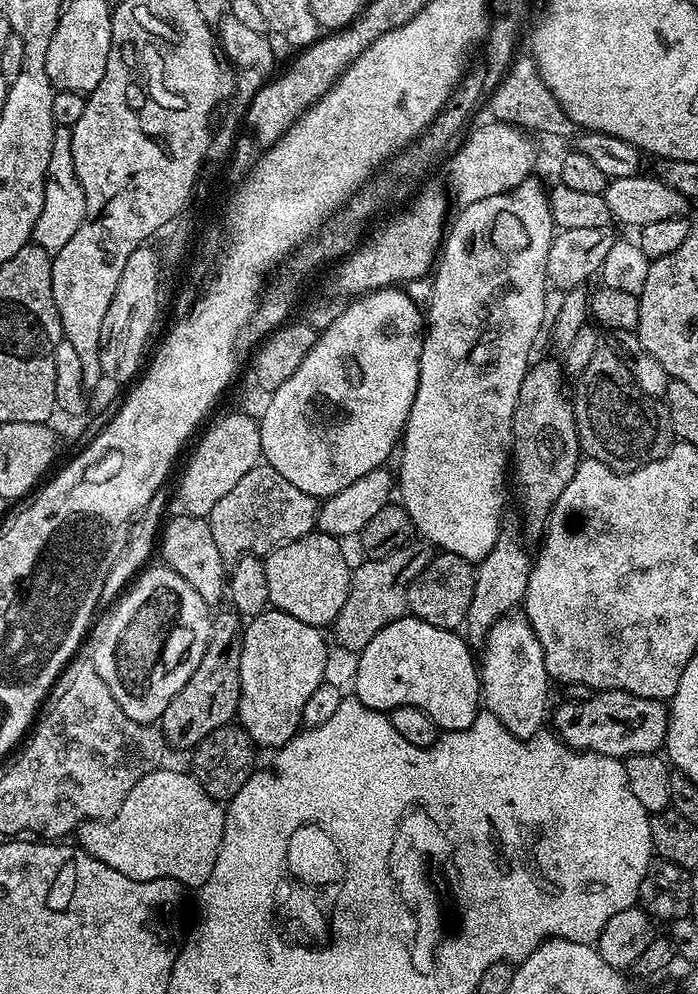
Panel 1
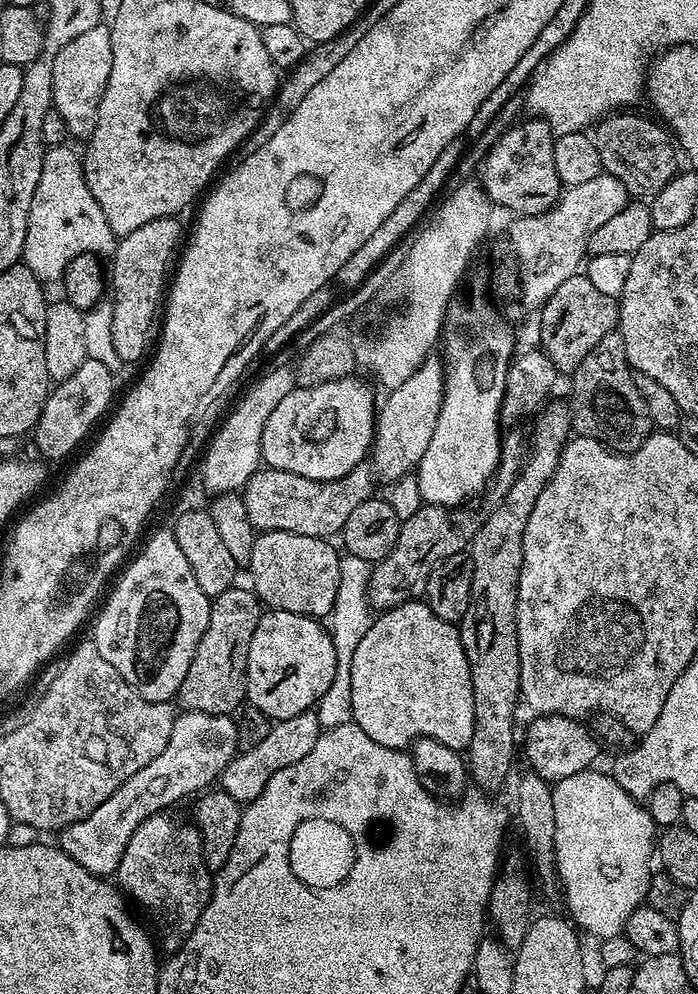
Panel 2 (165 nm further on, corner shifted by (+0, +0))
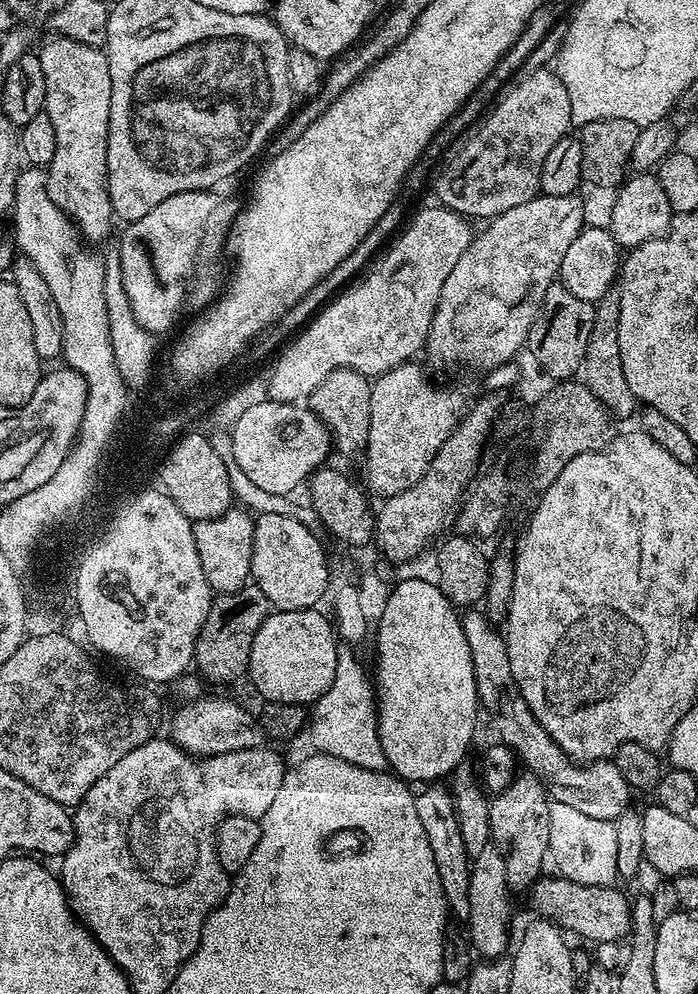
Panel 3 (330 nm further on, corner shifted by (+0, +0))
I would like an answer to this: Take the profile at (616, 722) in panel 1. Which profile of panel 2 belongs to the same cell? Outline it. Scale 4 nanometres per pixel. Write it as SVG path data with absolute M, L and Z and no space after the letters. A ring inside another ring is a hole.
M542 716L531 717L528 729L522 732L522 760L529 769L535 771L542 779L555 782L562 778L570 778L570 774L589 771L592 764L600 756L602 745L592 734L587 723L572 720L568 716Z

